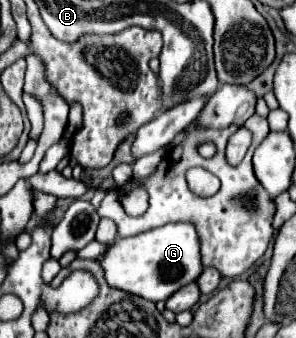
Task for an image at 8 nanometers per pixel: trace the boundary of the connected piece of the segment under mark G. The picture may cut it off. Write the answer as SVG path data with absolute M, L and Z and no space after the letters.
M173 222L131 238L121 238L119 242L111 244L101 264L111 286L123 288L125 292L153 302L167 300L185 284L195 282L203 272L197 228L189 222Z

